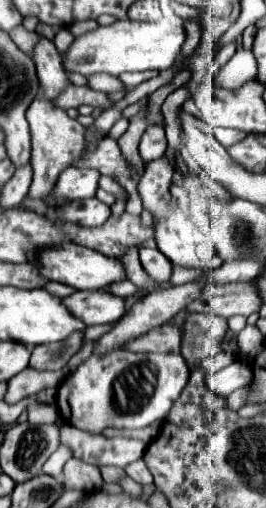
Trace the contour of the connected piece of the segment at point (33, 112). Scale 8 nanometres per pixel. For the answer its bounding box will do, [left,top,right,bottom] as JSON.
[27,97,85,199]

